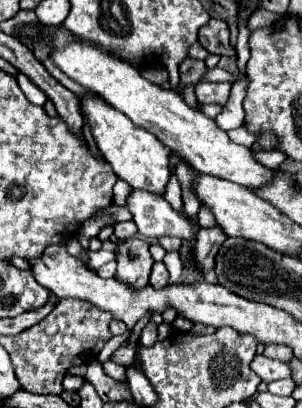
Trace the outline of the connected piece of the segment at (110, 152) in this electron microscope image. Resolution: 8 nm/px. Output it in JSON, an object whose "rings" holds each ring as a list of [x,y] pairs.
{"rings":[[[86,93],[80,97],[80,107],[84,117],[88,119],[88,125],[92,129],[92,137],[96,139],[96,145],[104,159],[110,163],[114,173],[124,179],[130,187],[134,189],[144,189],[150,193],[164,193],[166,183],[170,179],[170,169],[168,169],[168,157],[172,151],[164,147],[156,135],[144,131],[142,127],[134,125],[124,113],[114,109],[104,97]]]}

